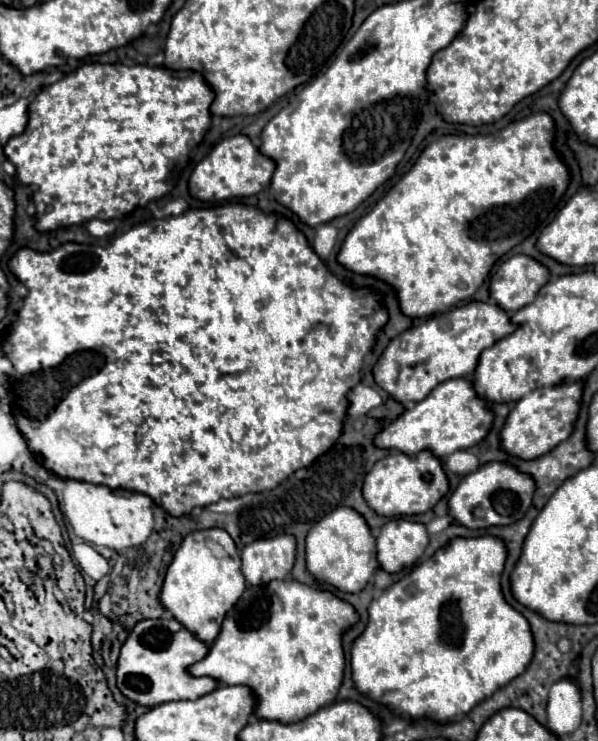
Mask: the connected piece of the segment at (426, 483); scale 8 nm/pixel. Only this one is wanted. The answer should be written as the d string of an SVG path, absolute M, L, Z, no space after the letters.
M425 449L417 455L405 455L403 451L393 451L385 459L377 461L375 467L369 471L363 483L363 497L365 501L385 517L395 515L419 515L433 509L441 497L449 491L449 479L445 475L443 463L433 451Z

